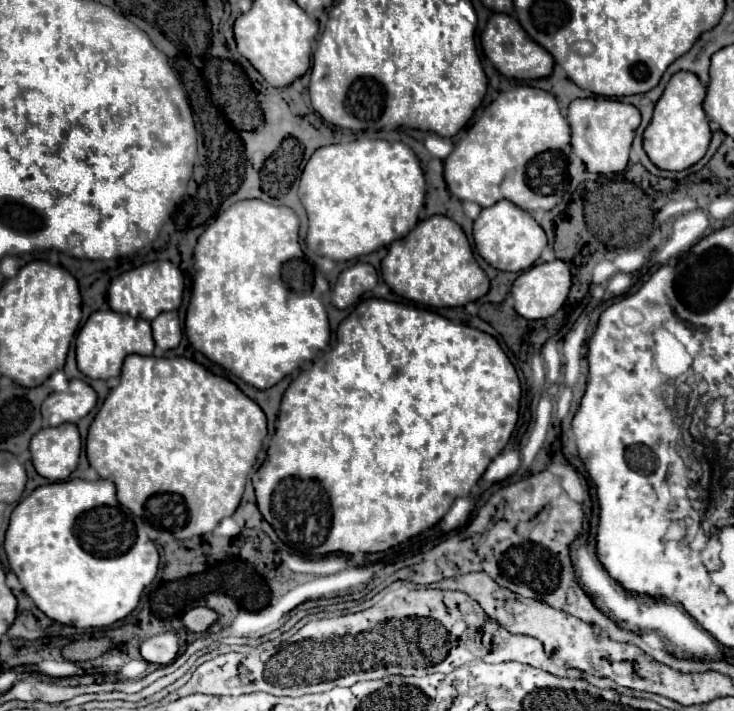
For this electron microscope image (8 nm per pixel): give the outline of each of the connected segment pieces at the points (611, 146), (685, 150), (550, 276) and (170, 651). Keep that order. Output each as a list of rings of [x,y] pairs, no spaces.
[[[584,98],[574,100],[568,106],[568,122],[572,130],[572,152],[586,164],[590,172],[612,174],[622,172],[628,164],[630,144],[634,132],[640,126],[640,112],[632,104],[604,98]]]
[[[676,72],[656,102],[650,126],[644,130],[644,150],[660,170],[686,170],[708,150],[710,126],[702,102],[706,88],[692,72]]]
[[[562,260],[536,264],[536,266],[524,270],[512,284],[512,296],[516,300],[514,310],[526,320],[554,316],[562,308],[562,304],[566,302],[568,290],[570,290],[570,270]]]
[[[172,632],[150,636],[140,644],[140,654],[146,662],[154,662],[160,666],[166,666],[174,662],[178,654],[178,638]]]

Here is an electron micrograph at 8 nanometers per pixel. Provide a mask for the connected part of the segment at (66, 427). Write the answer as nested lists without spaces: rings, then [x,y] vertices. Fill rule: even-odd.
[[[60,424],[58,428],[42,428],[30,442],[32,464],[36,472],[50,480],[68,480],[76,470],[80,456],[80,434],[76,424]]]

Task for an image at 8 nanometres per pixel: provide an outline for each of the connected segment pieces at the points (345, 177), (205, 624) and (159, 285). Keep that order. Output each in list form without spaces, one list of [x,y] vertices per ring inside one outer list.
[[[350,132],[346,144],[318,148],[300,176],[300,200],[310,222],[306,244],[312,252],[336,262],[372,254],[416,226],[424,192],[424,172],[406,144]]]
[[[194,608],[184,616],[184,624],[192,632],[204,632],[210,628],[212,622],[216,622],[216,612],[210,608]]]
[[[155,261],[128,270],[112,280],[108,290],[108,304],[114,312],[154,320],[160,312],[179,309],[183,292],[184,274],[180,272],[180,268],[170,261]]]

